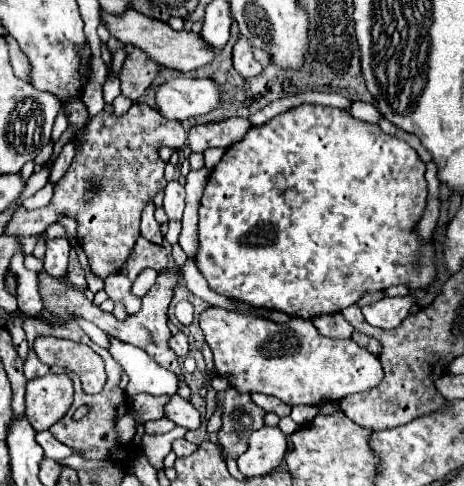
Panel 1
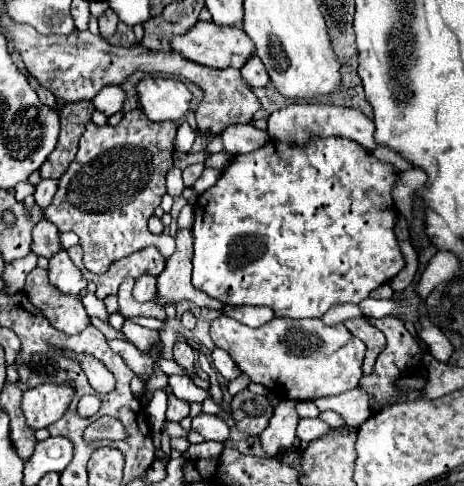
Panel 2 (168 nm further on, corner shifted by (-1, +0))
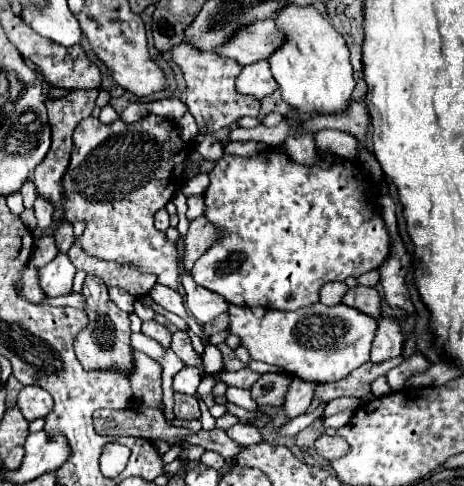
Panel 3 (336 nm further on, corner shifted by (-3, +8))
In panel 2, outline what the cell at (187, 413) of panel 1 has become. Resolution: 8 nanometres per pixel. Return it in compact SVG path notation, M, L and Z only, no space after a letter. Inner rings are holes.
M209 414L195 416L193 430L203 434L205 440L217 440L217 442L229 440L229 426L219 416L209 416Z

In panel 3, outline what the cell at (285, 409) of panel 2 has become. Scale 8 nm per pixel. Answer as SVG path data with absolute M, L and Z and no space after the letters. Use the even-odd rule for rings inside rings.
M299 378L291 380L285 402L283 402L283 410L285 410L285 416L289 420L307 412L309 404L313 400L313 388L315 388L315 384L311 384L311 382L305 382Z

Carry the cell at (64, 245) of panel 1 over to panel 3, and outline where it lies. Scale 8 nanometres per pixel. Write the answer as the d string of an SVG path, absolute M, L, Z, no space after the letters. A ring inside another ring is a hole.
M67 254L55 256L47 266L39 268L39 282L47 296L65 296L73 292L75 266L71 264Z

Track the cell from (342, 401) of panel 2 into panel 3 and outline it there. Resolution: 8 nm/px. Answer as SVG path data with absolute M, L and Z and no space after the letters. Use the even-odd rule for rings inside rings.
M379 376L379 378L371 384L371 394L373 394L373 396L377 396L377 398L391 394L391 388L389 388L389 384L387 384L385 376Z

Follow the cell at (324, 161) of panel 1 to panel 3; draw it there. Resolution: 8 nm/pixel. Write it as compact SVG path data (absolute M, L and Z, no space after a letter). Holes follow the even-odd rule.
M275 146L275 148L267 148L259 154L255 154L253 158L223 156L217 162L217 166L209 172L209 178L211 178L211 184L203 194L205 206L207 206L205 218L209 222L215 222L215 226L219 228L219 240L215 240L215 244L211 244L211 248L207 248L203 252L203 256L195 262L191 274L193 274L193 280L199 286L221 294L229 304L235 304L235 306L263 306L263 308L275 308L275 310L305 308L305 306L311 306L315 302L319 302L319 290L323 288L323 284L327 284L327 282L345 282L349 276L359 278L361 274L379 268L389 256L391 236L389 236L385 220L379 212L377 198L375 196L373 198L361 198L361 188L365 188L365 192L375 192L375 182L371 182L371 176L365 172L361 162L357 162L357 160L355 160L355 166L353 166L353 160L347 160L347 158L341 158L337 154L327 152L327 154L319 154L319 158L313 164L307 166L307 164L299 164L299 162L291 160L291 156L287 156L281 148Z

